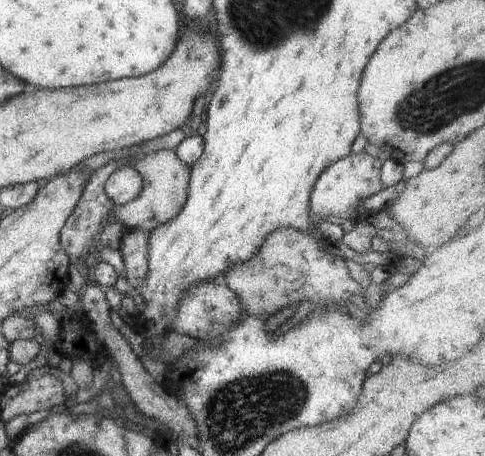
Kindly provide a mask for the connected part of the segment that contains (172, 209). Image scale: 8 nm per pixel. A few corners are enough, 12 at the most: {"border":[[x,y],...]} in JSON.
{"border":[[175,149],[140,155],[137,199],[113,219],[151,231],[181,213],[191,167]]}

